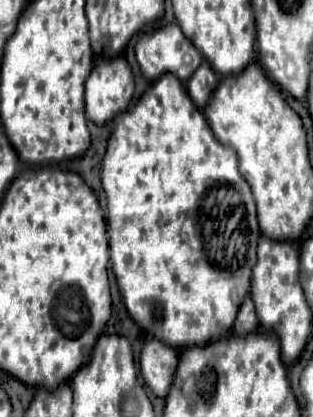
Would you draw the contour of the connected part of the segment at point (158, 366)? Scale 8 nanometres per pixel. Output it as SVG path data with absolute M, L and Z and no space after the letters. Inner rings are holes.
M149 338L141 350L141 376L151 388L151 392L159 398L167 396L171 388L171 378L175 374L175 366L179 362L179 354L157 338Z

